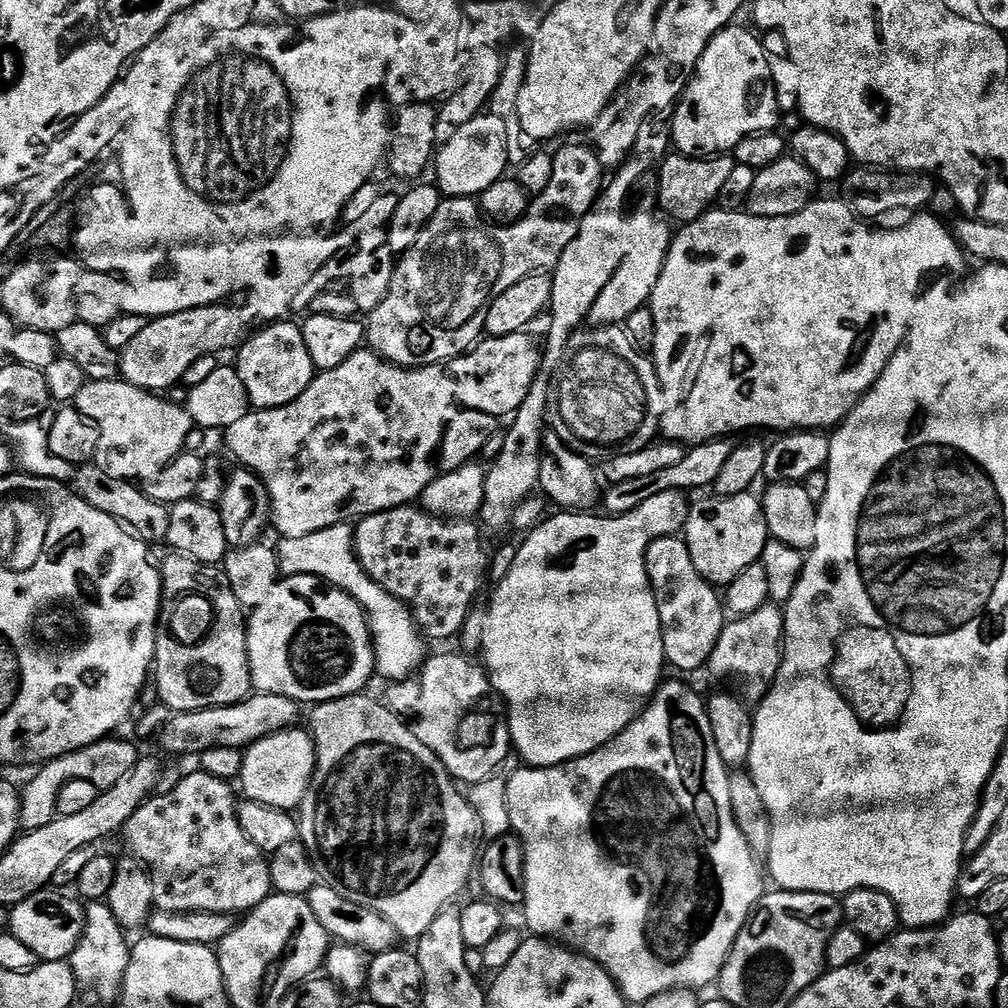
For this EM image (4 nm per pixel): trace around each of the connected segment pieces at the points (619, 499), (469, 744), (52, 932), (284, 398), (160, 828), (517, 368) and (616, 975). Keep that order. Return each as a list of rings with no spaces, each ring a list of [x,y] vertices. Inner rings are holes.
[[[721,438],[718,440],[705,440],[697,443],[693,450],[685,451],[682,462],[678,462],[678,466],[670,466],[670,470],[658,470],[658,474],[646,474],[646,478],[630,478],[626,482],[618,482],[609,487],[609,492],[606,491],[602,496],[602,507],[605,513],[613,516],[624,516],[628,512],[638,510],[638,506],[642,506],[642,502],[649,501],[650,498],[658,498],[658,494],[666,494],[666,490],[674,490],[675,492],[687,493],[688,488],[709,488],[711,489],[717,478],[722,474],[722,468],[726,466],[726,462],[730,459],[733,445],[727,439]]]
[[[456,652],[429,655],[418,676],[422,698],[418,709],[420,725],[414,728],[416,737],[438,754],[452,779],[464,786],[492,779],[501,771],[508,752],[510,756],[513,751],[507,715],[503,711],[476,708],[476,703],[486,699],[488,692],[490,696],[488,673],[477,661],[476,664]]]
[[[45,890],[36,892],[22,903],[15,905],[10,912],[10,931],[22,943],[30,946],[42,962],[50,960],[67,961],[74,949],[80,945],[84,933],[86,908],[79,899],[71,900],[60,892]]]
[[[272,322],[261,332],[247,337],[235,353],[234,367],[242,386],[246,386],[249,405],[256,410],[284,410],[295,405],[305,395],[308,387],[313,387],[318,369],[306,348],[304,329],[299,323]]]
[[[198,771],[189,776],[183,777],[180,784],[176,788],[170,790],[164,795],[156,794],[147,802],[141,804],[138,811],[132,815],[132,820],[128,823],[126,835],[136,843],[138,851],[144,855],[149,869],[154,870],[154,879],[158,889],[159,899],[164,900],[163,907],[169,912],[226,912],[229,914],[247,914],[252,909],[257,908],[267,896],[273,891],[272,875],[268,869],[269,861],[266,859],[265,853],[260,851],[258,846],[254,846],[254,842],[250,842],[250,838],[246,838],[246,834],[240,825],[240,814],[238,811],[238,799],[232,793],[233,785],[227,780],[219,780],[210,774]]]
[[[527,331],[493,336],[477,343],[471,352],[451,361],[450,375],[456,382],[455,395],[465,409],[497,418],[511,417],[526,402],[542,363],[542,352]]]
[[[668,684],[657,691],[651,702],[645,707],[644,711],[632,721],[630,727],[621,732],[615,740],[611,740],[604,748],[594,750],[585,756],[579,756],[577,760],[571,760],[565,764],[555,764],[549,768],[533,768],[531,766],[520,766],[513,776],[507,777],[508,782],[508,813],[512,823],[511,831],[515,833],[521,844],[524,845],[524,861],[526,862],[526,898],[522,905],[524,911],[524,920],[528,923],[528,928],[533,937],[543,938],[553,942],[559,942],[563,947],[580,953],[590,960],[595,960],[601,964],[612,975],[612,981],[616,983],[620,990],[621,996],[629,1005],[640,1004],[647,1005],[648,1001],[653,1000],[655,996],[662,995],[664,992],[674,991],[680,988],[691,988],[701,990],[710,984],[715,985],[719,979],[721,970],[724,968],[733,947],[736,945],[738,937],[747,927],[748,921],[752,918],[759,902],[750,902],[746,914],[738,920],[736,916],[736,904],[719,902],[718,912],[713,916],[708,930],[699,936],[695,932],[696,926],[690,907],[682,906],[679,900],[674,896],[667,896],[667,888],[672,880],[692,880],[688,888],[696,892],[700,884],[696,879],[702,876],[702,865],[700,865],[700,828],[696,828],[696,816],[692,816],[692,797],[686,793],[682,783],[684,771],[679,764],[679,758],[672,748],[671,734],[671,711],[677,708],[677,702],[681,697],[685,697],[689,685]]]

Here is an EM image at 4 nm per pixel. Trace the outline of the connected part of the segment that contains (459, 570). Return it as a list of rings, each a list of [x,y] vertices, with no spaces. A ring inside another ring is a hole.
[[[404,504],[394,510],[386,510],[385,512],[363,517],[354,528],[354,547],[356,549],[356,557],[360,559],[360,565],[368,572],[368,579],[378,582],[391,596],[398,598],[403,604],[412,609],[412,615],[416,618],[416,627],[420,629],[421,633],[429,641],[448,640],[451,636],[456,636],[463,630],[464,623],[467,622],[468,615],[472,612],[472,603],[475,602],[476,595],[479,594],[480,587],[484,584],[484,576],[486,580],[485,565],[484,568],[480,565],[480,556],[476,553],[476,528],[472,525],[472,522],[464,518],[436,516],[435,513],[425,510],[416,504]]]

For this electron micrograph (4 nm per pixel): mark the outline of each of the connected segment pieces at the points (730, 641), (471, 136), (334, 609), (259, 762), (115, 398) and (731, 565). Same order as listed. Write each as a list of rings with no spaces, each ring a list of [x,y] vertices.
[[[775,603],[763,604],[754,614],[725,623],[712,651],[710,669],[716,676],[745,676],[748,680],[775,681],[780,674],[782,649],[786,639],[786,616]]]
[[[491,114],[475,116],[455,129],[434,157],[435,183],[448,198],[478,198],[494,182],[505,179],[508,168],[509,121]]]
[[[284,576],[279,583],[273,586],[266,602],[263,602],[247,617],[246,623],[248,625],[248,661],[252,671],[252,686],[257,693],[278,694],[304,706],[315,706],[325,704],[327,700],[337,700],[363,693],[367,689],[364,687],[367,686],[368,679],[373,679],[376,670],[376,652],[372,648],[372,631],[368,629],[368,618],[359,602],[353,598],[351,591],[345,590],[343,587],[320,580],[316,576]]]
[[[289,730],[273,736],[262,738],[257,744],[249,744],[244,752],[244,765],[238,777],[238,784],[244,787],[244,796],[249,800],[257,800],[260,804],[296,810],[305,803],[312,788],[312,777],[316,774],[316,744],[307,731]]]
[[[123,378],[108,380],[108,422],[100,427],[104,435],[106,445],[106,456],[108,461],[106,467],[111,476],[117,476],[119,480],[130,480],[133,482],[151,482],[155,480],[158,473],[165,466],[185,451],[188,435],[194,432],[194,425],[187,407],[171,404],[164,400],[163,395],[155,392],[148,392],[145,388],[139,388],[129,384]]]
[[[751,491],[733,496],[712,494],[709,500],[700,500],[691,505],[688,510],[688,521],[682,533],[682,539],[688,544],[690,558],[694,558],[694,566],[698,574],[713,586],[727,586],[733,584],[750,567],[757,563],[764,555],[764,548],[769,542],[768,523],[764,517],[764,506],[759,495]]]

